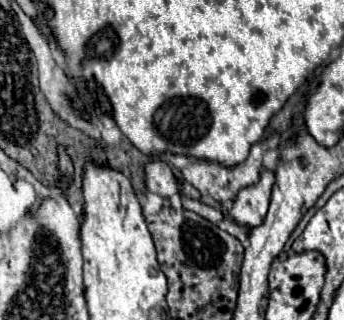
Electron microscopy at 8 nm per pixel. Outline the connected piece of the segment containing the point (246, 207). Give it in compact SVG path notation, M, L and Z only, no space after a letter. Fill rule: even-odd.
M263 168L259 172L259 182L239 190L237 200L233 208L229 210L229 216L233 216L237 224L247 224L249 228L255 228L257 224L261 224L269 208L269 196L271 196L273 182L275 182L275 172Z

